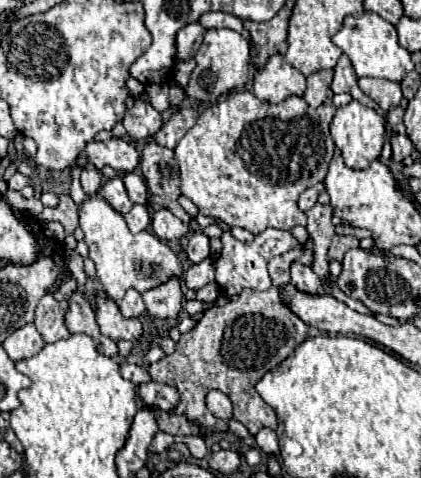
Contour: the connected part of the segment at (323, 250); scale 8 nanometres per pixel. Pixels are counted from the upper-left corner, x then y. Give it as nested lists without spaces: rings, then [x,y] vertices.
[[[315,205],[313,209],[307,211],[307,231],[313,237],[313,245],[315,245],[315,259],[311,269],[323,279],[329,277],[329,259],[327,259],[327,251],[331,245],[331,239],[335,233],[335,225],[331,223],[333,217],[333,209],[329,205]]]

